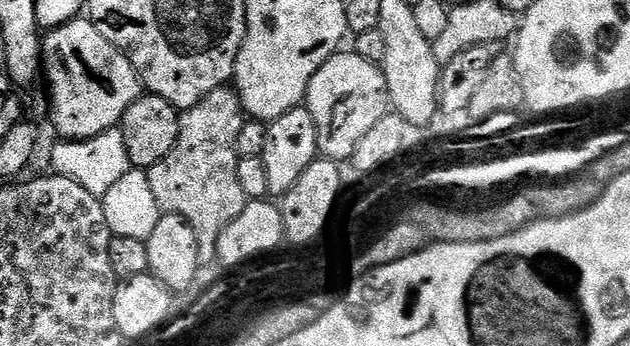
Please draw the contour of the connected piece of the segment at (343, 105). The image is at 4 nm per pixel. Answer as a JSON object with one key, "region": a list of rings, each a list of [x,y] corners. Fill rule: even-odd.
{"region":[[[352,50],[338,51],[336,56],[332,56],[323,66],[319,66],[315,78],[311,78],[309,83],[305,104],[311,118],[315,118],[318,153],[324,159],[338,162],[352,161],[355,146],[359,146],[359,141],[379,123],[379,118],[383,118],[391,111],[384,72],[378,65],[367,62],[367,58],[359,58]]]}

